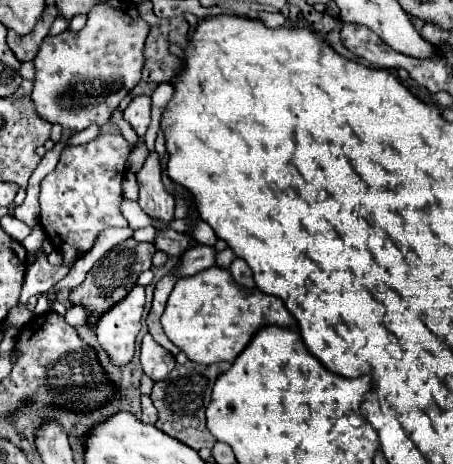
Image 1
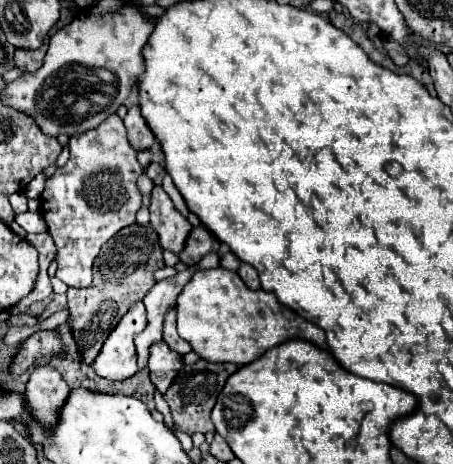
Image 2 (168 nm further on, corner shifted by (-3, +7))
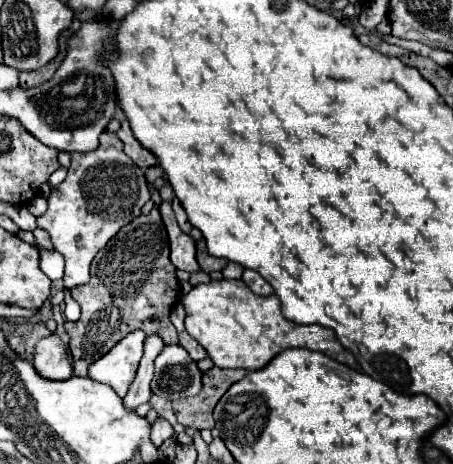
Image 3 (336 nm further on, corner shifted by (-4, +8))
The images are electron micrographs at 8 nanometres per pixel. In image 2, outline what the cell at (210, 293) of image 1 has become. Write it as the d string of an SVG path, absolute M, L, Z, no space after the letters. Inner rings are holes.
M222 267L196 271L176 299L176 313L178 335L186 339L202 359L212 363L246 365L286 339L304 339L326 349L324 331L320 327L302 319L292 309L286 309L274 293L248 289L238 273Z

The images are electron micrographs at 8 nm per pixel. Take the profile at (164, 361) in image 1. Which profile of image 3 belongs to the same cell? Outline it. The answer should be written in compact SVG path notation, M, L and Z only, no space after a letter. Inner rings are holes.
M165 346L155 358L151 390L167 400L195 396L201 392L201 370L181 346Z

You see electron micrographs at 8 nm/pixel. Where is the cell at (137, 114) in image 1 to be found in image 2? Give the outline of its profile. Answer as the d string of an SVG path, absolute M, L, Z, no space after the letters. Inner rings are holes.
M134 105L128 109L126 117L124 117L124 125L128 129L128 139L132 143L134 149L150 149L156 143L154 133L150 131L150 127L146 125L142 113L140 113L140 105Z

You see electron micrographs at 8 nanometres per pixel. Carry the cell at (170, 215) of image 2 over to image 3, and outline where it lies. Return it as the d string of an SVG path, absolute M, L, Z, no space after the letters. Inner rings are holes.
M161 202L159 210L161 210L161 216L163 216L163 224L167 228L167 234L169 234L173 266L179 268L179 270L185 270L185 272L199 272L201 268L195 260L195 242L193 242L193 238L181 232L169 202Z

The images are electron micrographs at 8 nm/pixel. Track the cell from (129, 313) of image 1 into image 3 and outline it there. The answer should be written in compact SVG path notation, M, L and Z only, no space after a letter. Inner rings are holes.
M143 330L131 332L119 344L115 344L103 358L95 360L89 366L89 378L111 386L117 392L117 396L125 398L137 374L139 360L143 356L143 342L145 342Z

